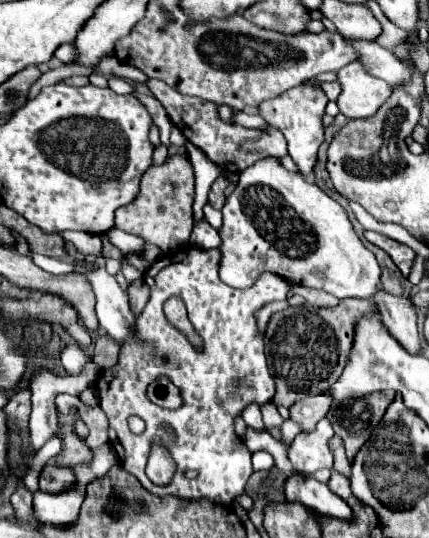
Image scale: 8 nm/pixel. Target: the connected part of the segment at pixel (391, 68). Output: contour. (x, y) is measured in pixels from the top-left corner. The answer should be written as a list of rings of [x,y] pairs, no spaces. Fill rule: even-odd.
[[[348,40],[348,44],[356,48],[358,62],[372,76],[386,80],[390,86],[410,80],[410,70],[402,62],[398,62],[398,58],[390,50],[378,46],[376,40]]]

